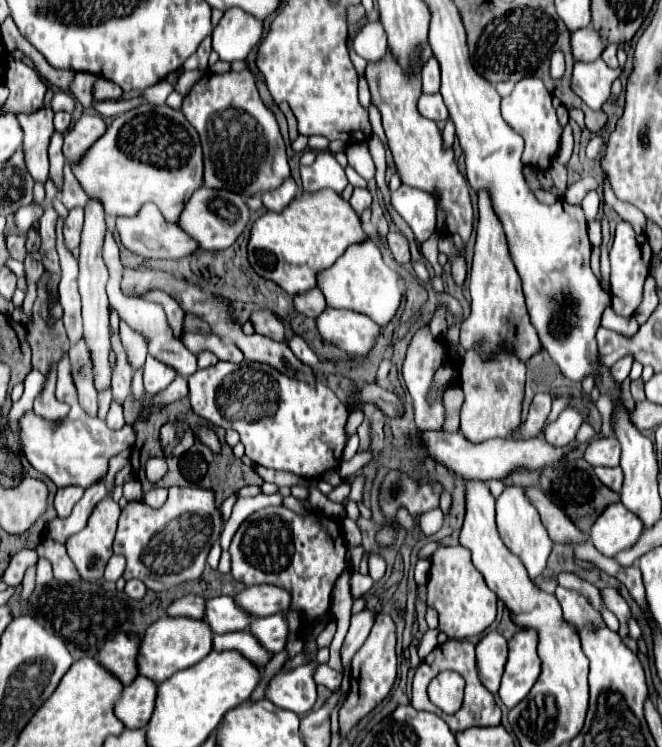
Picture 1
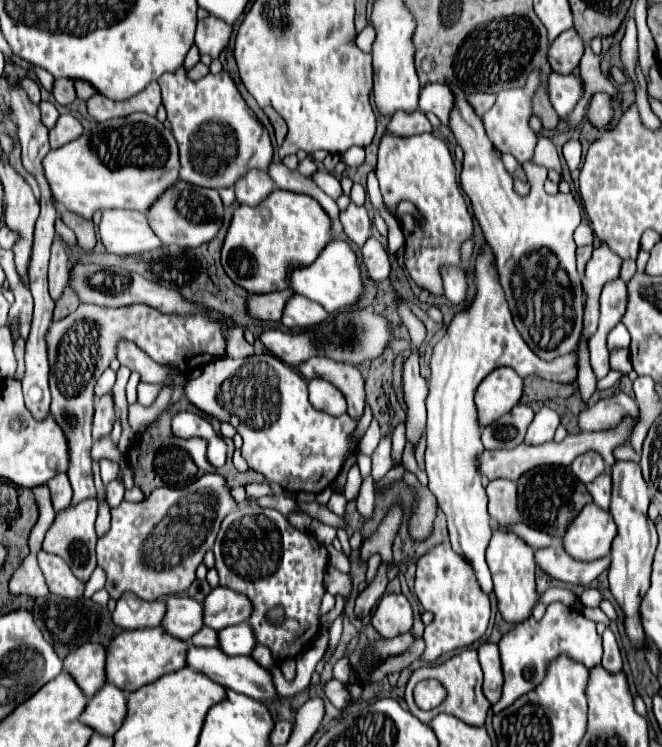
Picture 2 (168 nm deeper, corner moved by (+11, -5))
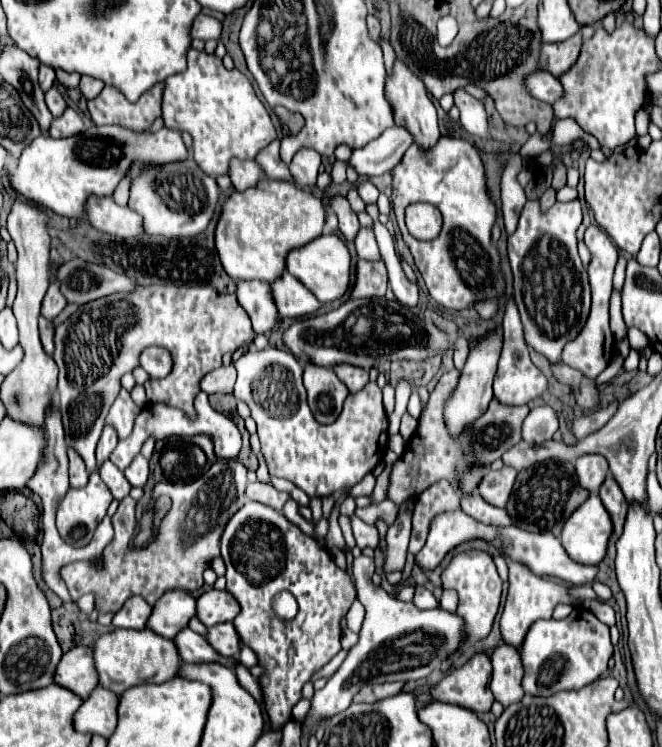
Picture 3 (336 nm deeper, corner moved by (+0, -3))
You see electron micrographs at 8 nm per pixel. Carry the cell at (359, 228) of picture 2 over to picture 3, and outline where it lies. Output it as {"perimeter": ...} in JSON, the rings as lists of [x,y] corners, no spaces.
{"perimeter":[[[361,228],[359,234],[357,234],[357,238],[355,238],[355,248],[357,248],[357,256],[363,258],[363,260],[369,260],[369,262],[381,260],[381,254],[379,254],[373,230]]]}

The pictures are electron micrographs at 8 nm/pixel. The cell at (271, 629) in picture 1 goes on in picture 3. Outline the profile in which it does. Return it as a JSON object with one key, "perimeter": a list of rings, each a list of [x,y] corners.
{"perimeter":[[[219,624],[207,628],[205,640],[223,658],[239,658],[239,634],[233,624]]]}

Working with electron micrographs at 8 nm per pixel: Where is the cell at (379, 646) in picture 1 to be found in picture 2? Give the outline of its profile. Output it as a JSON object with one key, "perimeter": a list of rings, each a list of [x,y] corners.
{"perimeter":[[[384,594],[382,598],[390,598],[390,600],[382,600],[386,602],[386,606],[376,608],[378,614],[372,618],[372,624],[380,628],[380,634],[384,638],[394,638],[398,634],[408,632],[412,626],[410,602],[402,594]]]}

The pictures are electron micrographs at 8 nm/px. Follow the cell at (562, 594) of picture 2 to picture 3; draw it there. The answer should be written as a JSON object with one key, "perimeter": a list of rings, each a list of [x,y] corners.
{"perimeter":[[[505,558],[505,560],[509,564],[509,592],[507,592],[505,608],[501,614],[501,634],[503,634],[505,644],[509,644],[513,648],[521,648],[531,624],[537,622],[539,618],[551,618],[553,608],[561,602],[571,604],[571,598],[567,586],[555,584],[555,582],[545,580],[541,576],[535,576],[527,570],[527,566],[511,562],[509,558]]]}

